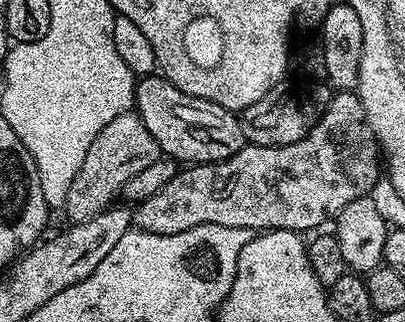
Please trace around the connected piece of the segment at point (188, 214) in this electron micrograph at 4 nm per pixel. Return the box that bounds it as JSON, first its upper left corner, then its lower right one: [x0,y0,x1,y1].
[132,92,381,234]

